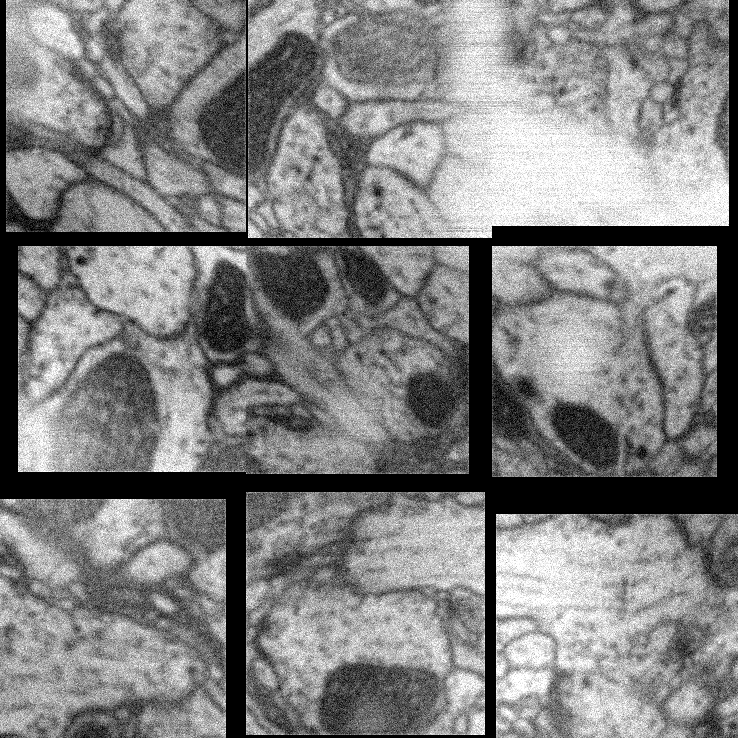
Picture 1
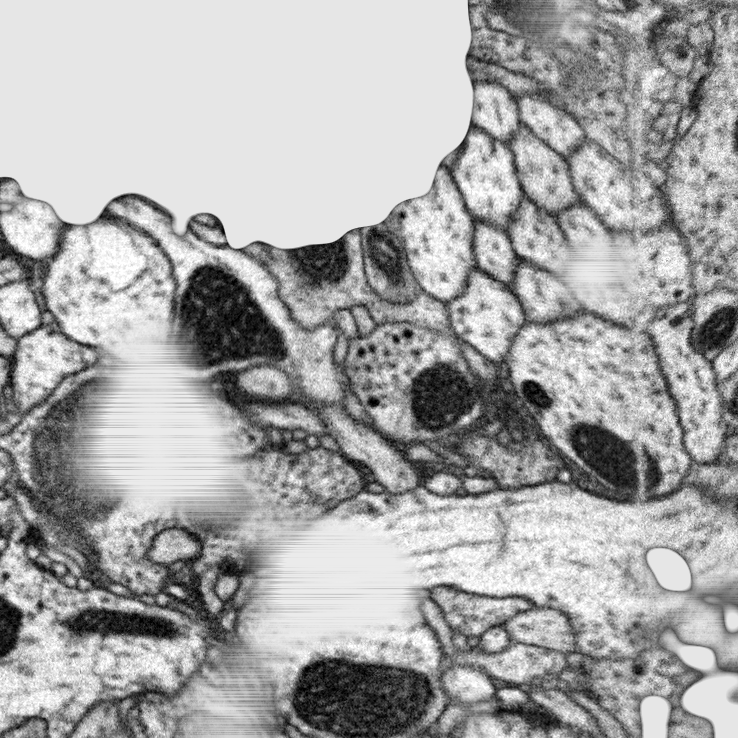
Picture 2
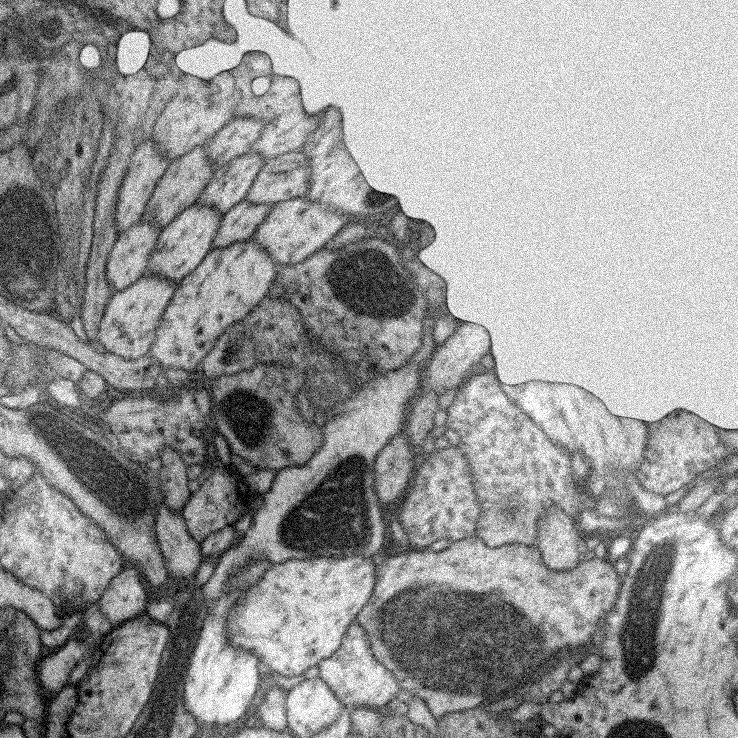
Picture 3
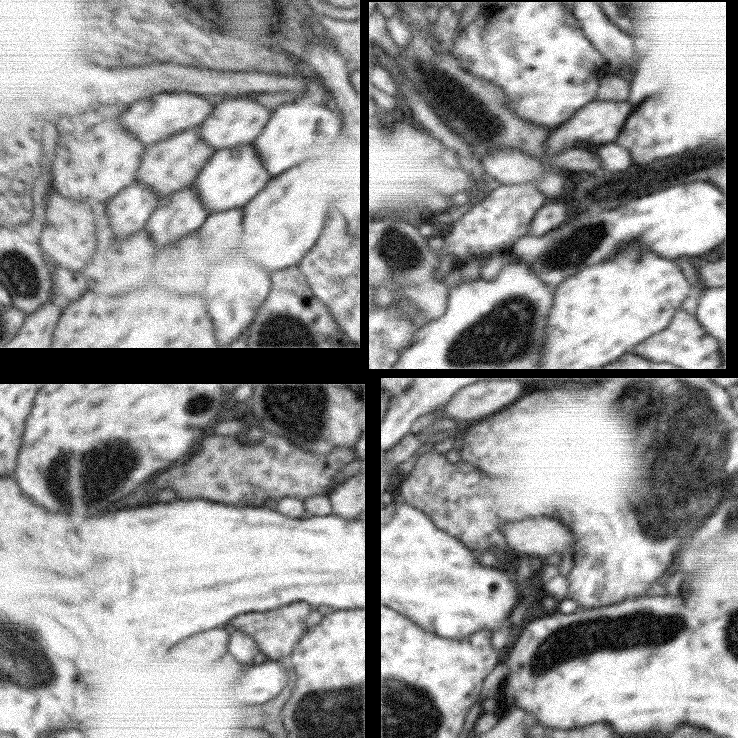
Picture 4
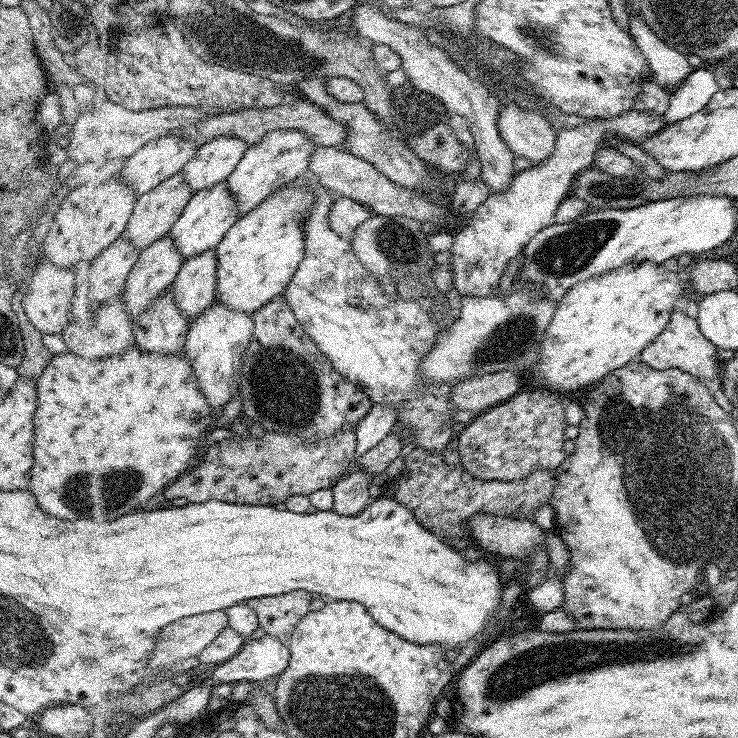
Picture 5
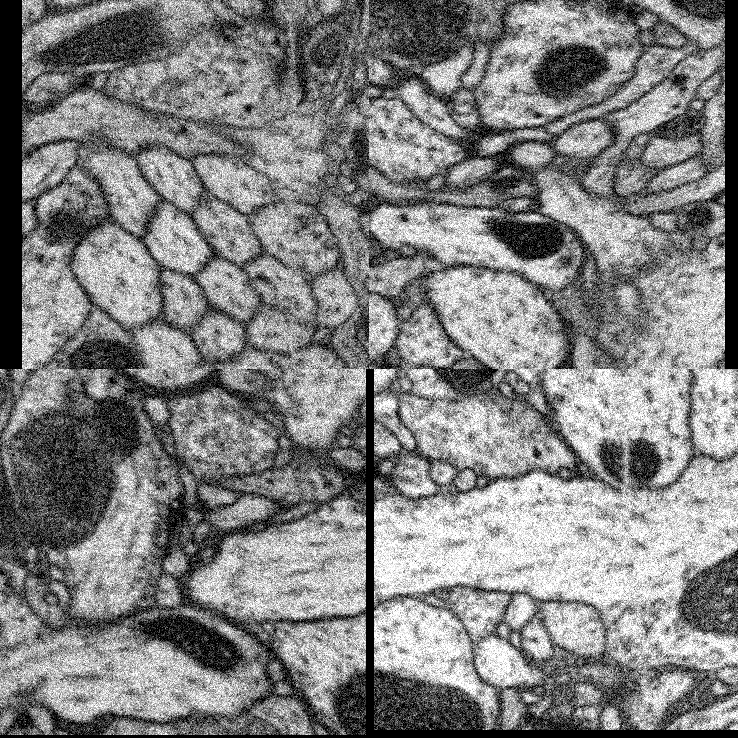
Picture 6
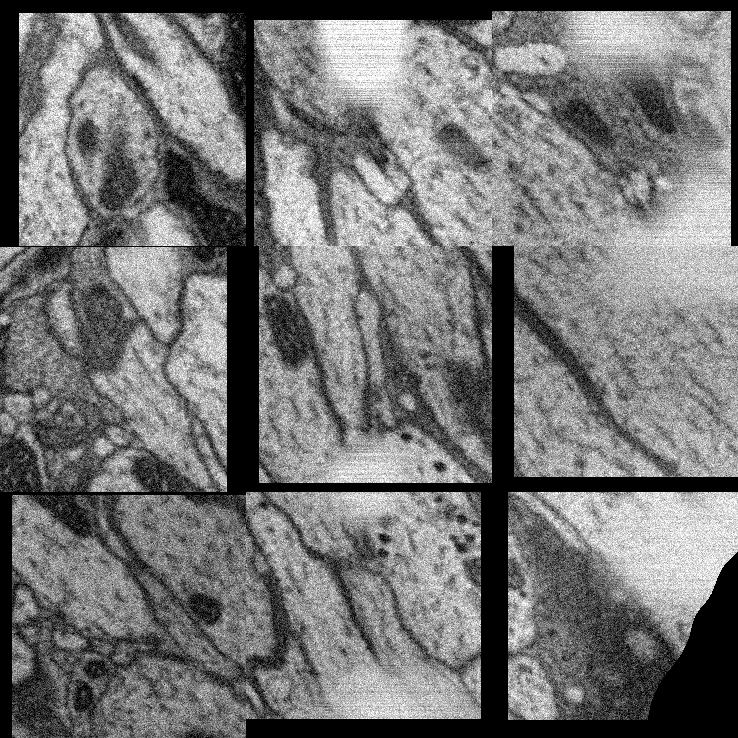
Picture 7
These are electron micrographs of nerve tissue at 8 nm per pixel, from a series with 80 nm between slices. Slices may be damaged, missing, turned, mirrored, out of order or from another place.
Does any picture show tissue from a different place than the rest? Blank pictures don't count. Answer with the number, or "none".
7

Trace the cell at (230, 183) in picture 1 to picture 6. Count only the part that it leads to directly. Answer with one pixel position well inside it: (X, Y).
(663, 153)

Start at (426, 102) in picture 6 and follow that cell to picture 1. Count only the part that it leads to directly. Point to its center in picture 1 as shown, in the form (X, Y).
(48, 25)

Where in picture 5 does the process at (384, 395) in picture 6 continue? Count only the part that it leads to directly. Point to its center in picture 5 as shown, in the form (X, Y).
(372, 431)

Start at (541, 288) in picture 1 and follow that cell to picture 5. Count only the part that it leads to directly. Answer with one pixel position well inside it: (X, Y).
(162, 329)

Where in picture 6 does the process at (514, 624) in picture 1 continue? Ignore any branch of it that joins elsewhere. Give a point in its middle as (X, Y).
(481, 615)

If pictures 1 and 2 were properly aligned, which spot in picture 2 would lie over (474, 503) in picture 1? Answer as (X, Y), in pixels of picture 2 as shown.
(455, 496)

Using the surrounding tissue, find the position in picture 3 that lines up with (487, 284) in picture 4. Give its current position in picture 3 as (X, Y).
(276, 501)

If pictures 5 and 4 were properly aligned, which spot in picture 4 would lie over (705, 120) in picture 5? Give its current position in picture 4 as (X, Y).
(669, 106)

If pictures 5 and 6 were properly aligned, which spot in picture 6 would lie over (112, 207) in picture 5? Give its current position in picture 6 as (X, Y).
(268, 217)

